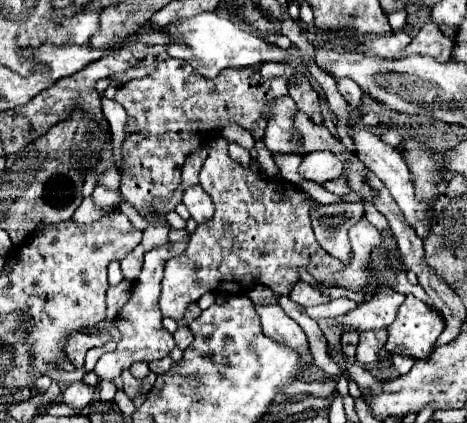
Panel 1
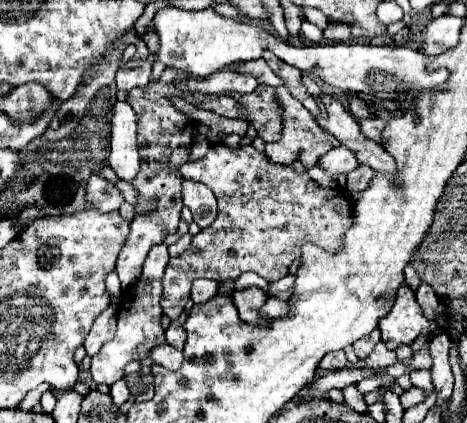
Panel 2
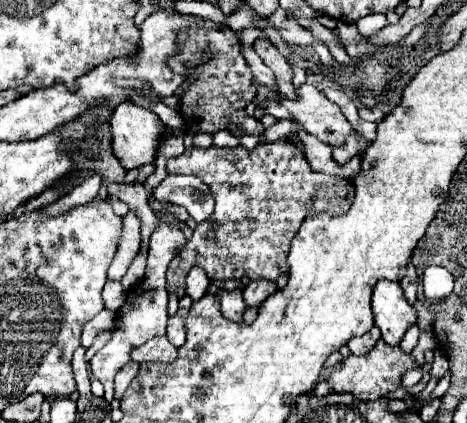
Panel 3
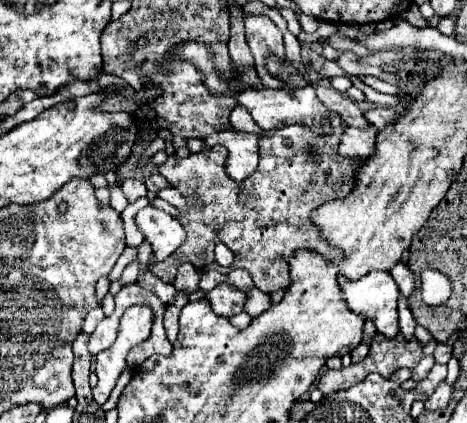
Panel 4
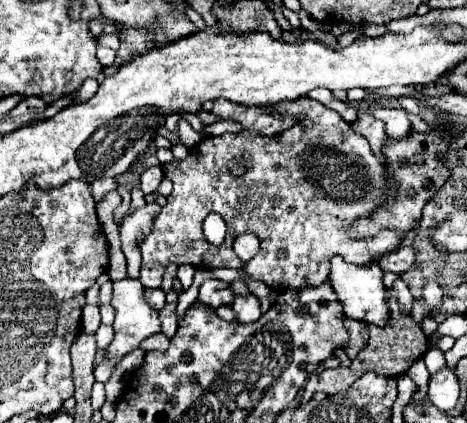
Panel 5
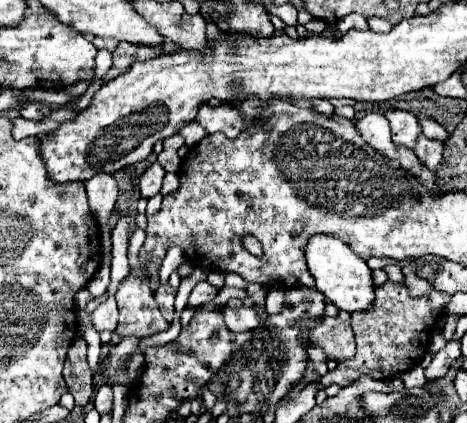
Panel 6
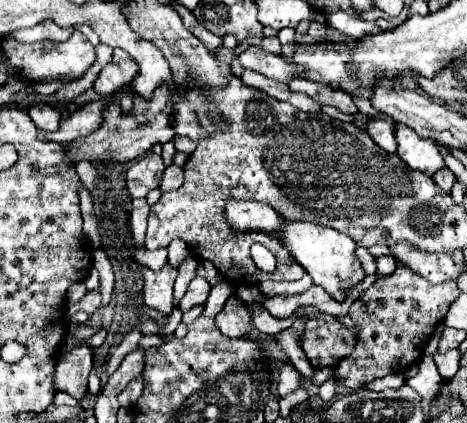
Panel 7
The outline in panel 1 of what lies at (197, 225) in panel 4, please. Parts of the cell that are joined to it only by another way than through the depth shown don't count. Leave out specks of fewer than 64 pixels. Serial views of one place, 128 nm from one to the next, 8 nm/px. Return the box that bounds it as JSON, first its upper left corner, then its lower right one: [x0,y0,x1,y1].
[160,138,380,322]

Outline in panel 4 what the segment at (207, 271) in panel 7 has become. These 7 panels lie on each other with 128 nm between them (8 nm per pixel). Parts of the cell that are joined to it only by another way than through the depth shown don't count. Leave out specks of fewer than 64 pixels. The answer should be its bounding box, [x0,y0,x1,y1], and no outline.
[244,288,270,318]

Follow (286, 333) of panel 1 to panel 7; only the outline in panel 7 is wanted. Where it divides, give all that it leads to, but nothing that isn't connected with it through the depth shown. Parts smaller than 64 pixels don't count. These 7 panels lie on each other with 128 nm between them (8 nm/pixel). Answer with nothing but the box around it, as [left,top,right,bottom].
[178,276,210,312]

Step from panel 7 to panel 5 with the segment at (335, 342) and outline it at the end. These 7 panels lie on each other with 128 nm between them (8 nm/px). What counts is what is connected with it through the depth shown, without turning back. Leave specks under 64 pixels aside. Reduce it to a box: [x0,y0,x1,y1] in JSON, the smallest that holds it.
[344,318,368,360]

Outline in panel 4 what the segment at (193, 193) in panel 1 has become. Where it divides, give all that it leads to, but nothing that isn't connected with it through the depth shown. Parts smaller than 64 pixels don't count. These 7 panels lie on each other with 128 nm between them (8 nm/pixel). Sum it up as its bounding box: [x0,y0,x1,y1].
[144,172,170,192]

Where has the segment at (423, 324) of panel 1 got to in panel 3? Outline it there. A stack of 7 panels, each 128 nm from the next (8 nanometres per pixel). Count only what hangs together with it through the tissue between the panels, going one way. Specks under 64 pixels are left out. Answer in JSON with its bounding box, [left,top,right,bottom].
[372,280,416,344]

